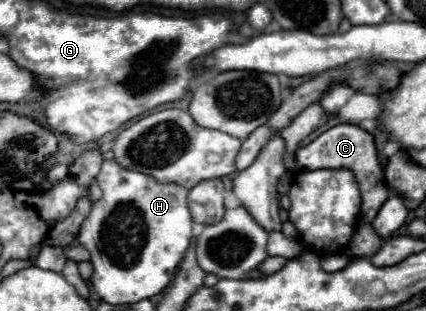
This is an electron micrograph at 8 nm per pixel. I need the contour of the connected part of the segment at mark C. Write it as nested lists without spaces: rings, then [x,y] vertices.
[[[335,125],[327,129],[323,135],[319,135],[313,143],[307,147],[297,149],[297,169],[349,169],[353,171],[359,191],[361,191],[361,221],[371,223],[381,209],[381,205],[389,199],[389,189],[383,183],[383,169],[377,161],[377,151],[373,137],[355,127],[355,125]]]

